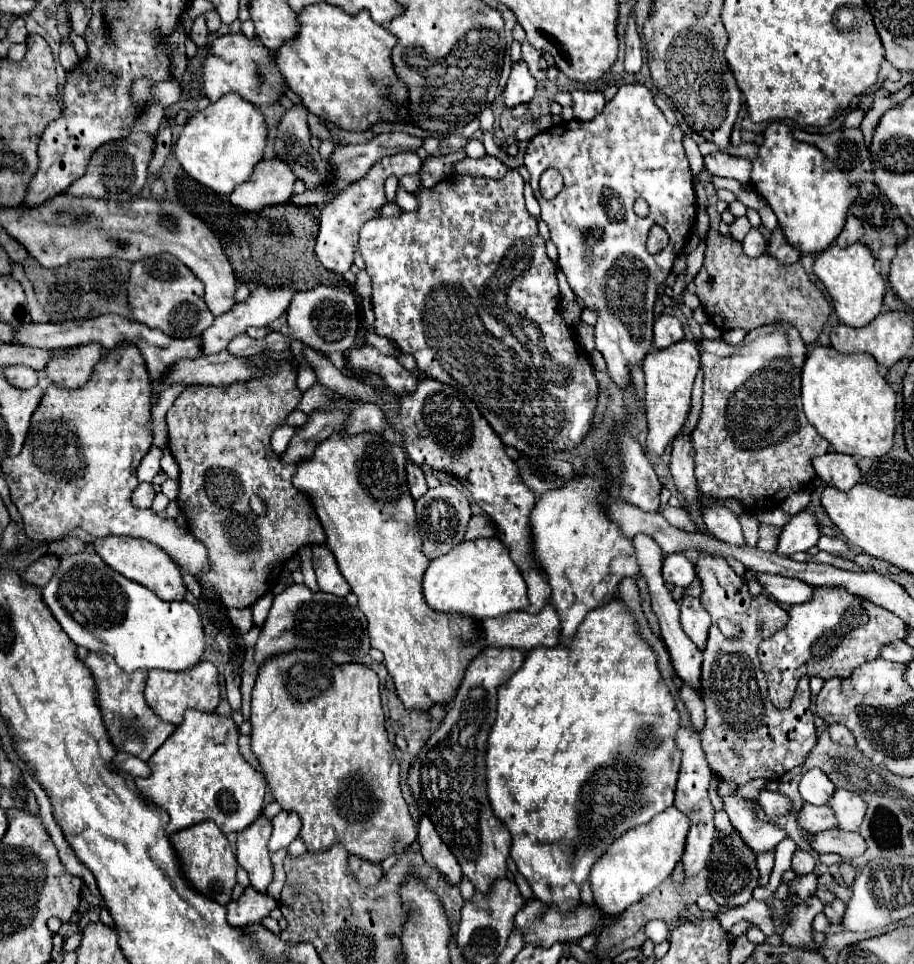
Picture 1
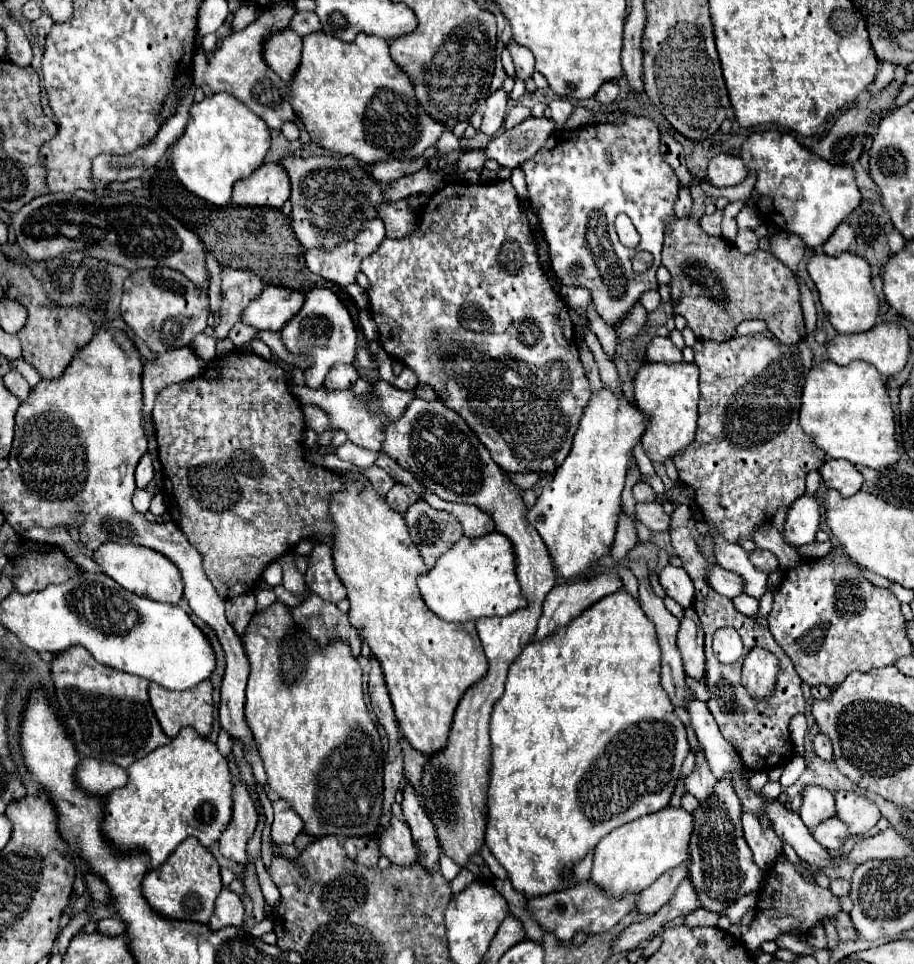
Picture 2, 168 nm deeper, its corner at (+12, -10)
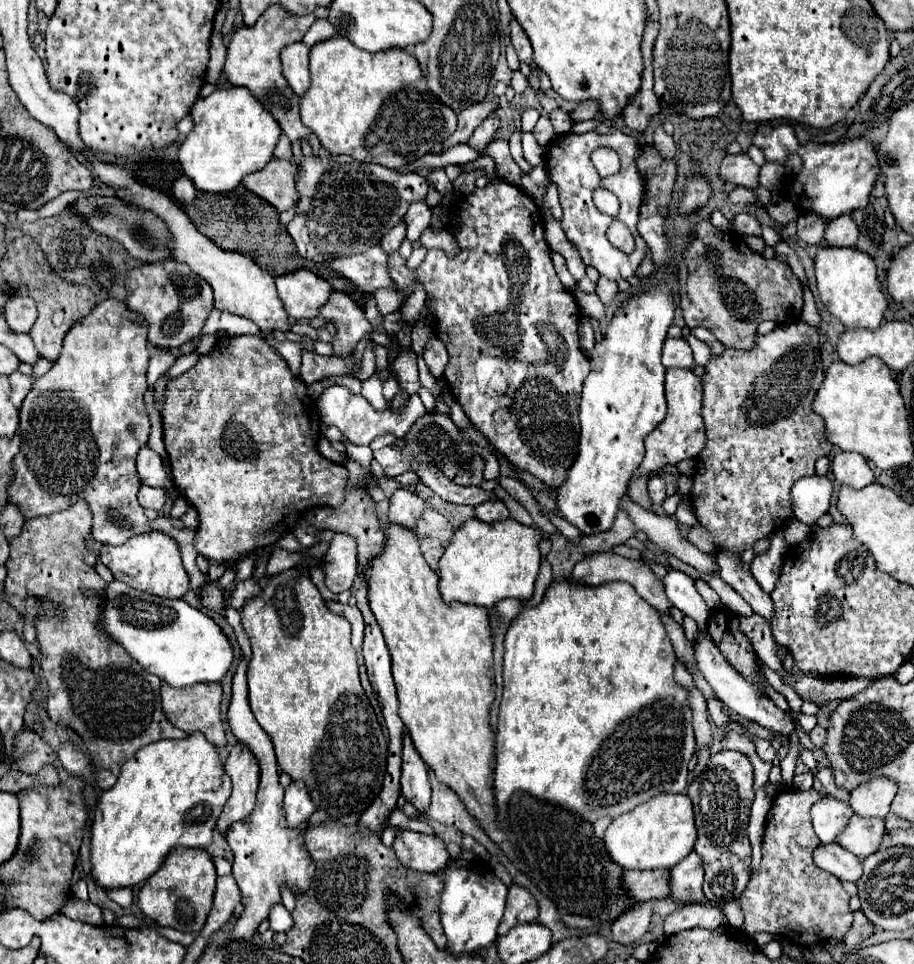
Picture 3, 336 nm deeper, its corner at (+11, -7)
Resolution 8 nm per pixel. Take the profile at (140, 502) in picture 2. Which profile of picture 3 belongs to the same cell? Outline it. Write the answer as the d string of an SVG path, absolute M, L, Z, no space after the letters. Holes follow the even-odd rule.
M141 486L139 488L139 502L143 508L153 508L161 510L165 504L165 490L151 488L151 486Z

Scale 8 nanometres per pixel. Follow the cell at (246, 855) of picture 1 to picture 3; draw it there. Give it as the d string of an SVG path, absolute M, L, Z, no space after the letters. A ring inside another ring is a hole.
M235 744L229 750L227 760L225 760L225 772L229 774L233 782L233 792L217 820L219 834L227 834L233 822L247 818L253 812L257 804L255 794L257 794L257 784L259 784L257 760L241 744Z

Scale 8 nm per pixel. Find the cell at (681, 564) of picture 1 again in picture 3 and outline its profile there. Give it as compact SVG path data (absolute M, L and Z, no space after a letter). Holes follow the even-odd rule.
M669 570L663 578L663 586L673 606L677 606L683 614L691 616L699 626L707 626L711 608L705 604L705 600L701 598L693 580L687 574L679 570Z

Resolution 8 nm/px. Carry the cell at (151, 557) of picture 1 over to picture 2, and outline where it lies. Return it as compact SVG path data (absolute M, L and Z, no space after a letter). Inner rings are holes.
M104 543L100 545L92 559L102 567L102 571L112 577L116 583L120 583L124 589L148 597L154 601L164 601L176 605L182 599L182 577L174 563L168 563L168 559L148 547L142 545L118 545L118 543Z

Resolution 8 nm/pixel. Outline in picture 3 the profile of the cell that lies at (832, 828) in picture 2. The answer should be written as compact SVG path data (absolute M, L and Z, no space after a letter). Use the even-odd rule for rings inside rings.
M853 814L845 826L845 832L841 832L835 842L863 860L865 856L877 852L883 834L885 824L881 818L861 818Z

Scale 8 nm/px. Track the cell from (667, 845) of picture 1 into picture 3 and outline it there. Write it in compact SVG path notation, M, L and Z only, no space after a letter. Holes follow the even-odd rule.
M665 794L647 800L637 806L635 812L621 814L609 824L603 836L603 844L609 852L609 858L625 870L669 870L673 864L679 864L691 850L697 838L693 804L687 794Z

